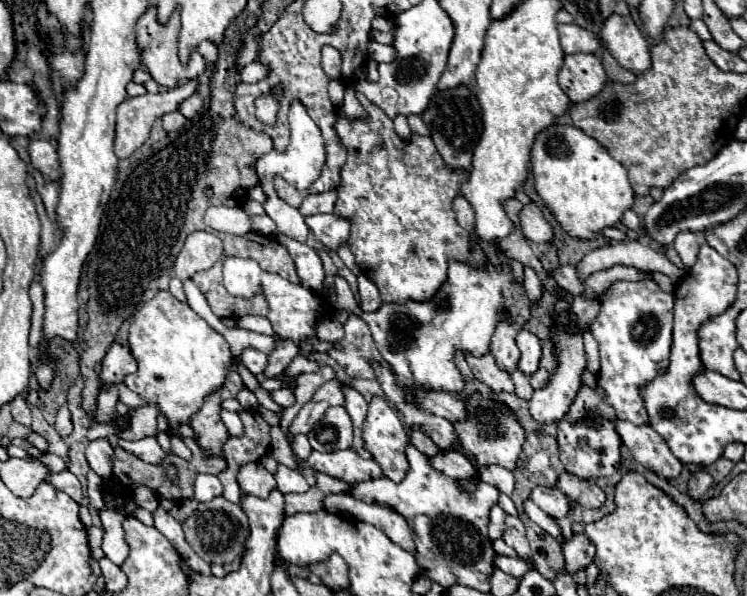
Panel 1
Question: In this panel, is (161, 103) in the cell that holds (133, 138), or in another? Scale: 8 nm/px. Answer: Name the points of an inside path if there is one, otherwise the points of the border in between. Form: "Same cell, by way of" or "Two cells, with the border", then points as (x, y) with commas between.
Same cell, by way of (140, 115)

